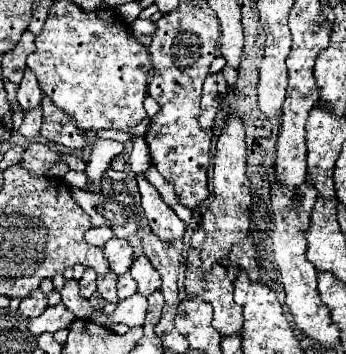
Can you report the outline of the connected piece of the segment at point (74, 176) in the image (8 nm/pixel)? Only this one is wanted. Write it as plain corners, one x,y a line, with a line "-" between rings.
69,171
67,175
65,175
65,181
71,185
71,187
79,187
79,189
85,189
87,187
87,175
85,175
85,171

